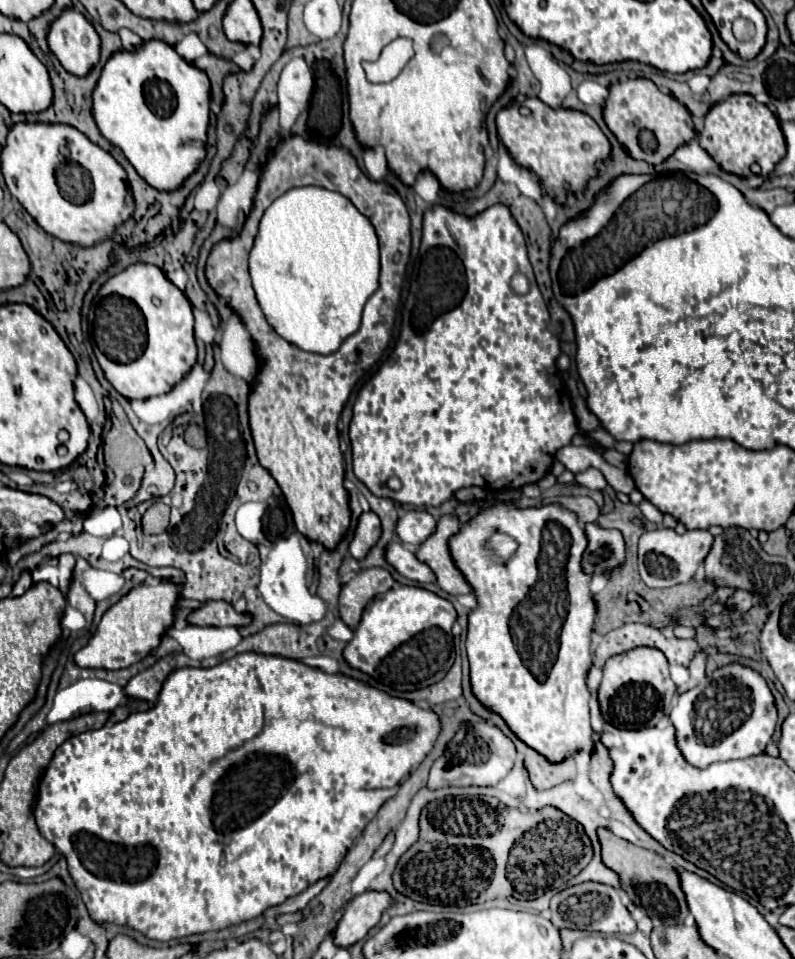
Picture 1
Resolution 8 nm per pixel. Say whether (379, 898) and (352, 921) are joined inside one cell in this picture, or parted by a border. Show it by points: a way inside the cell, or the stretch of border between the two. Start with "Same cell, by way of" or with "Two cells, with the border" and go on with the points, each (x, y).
Same cell, by way of (369, 920)

